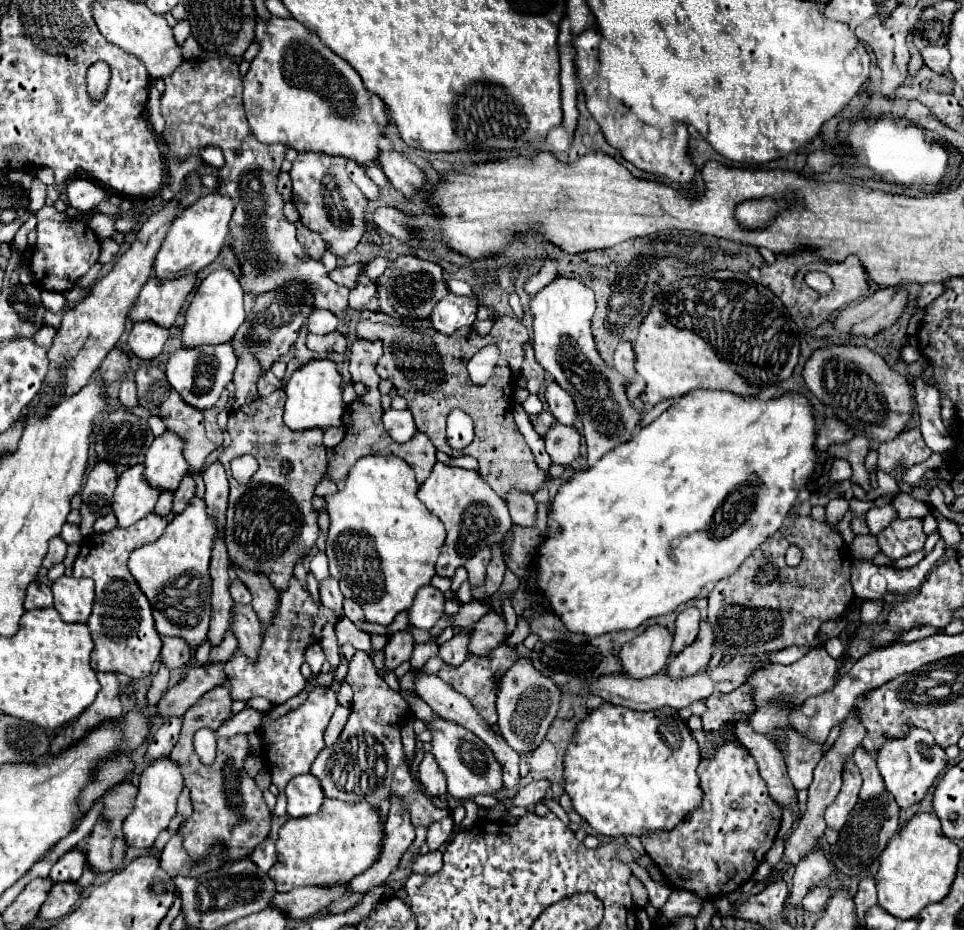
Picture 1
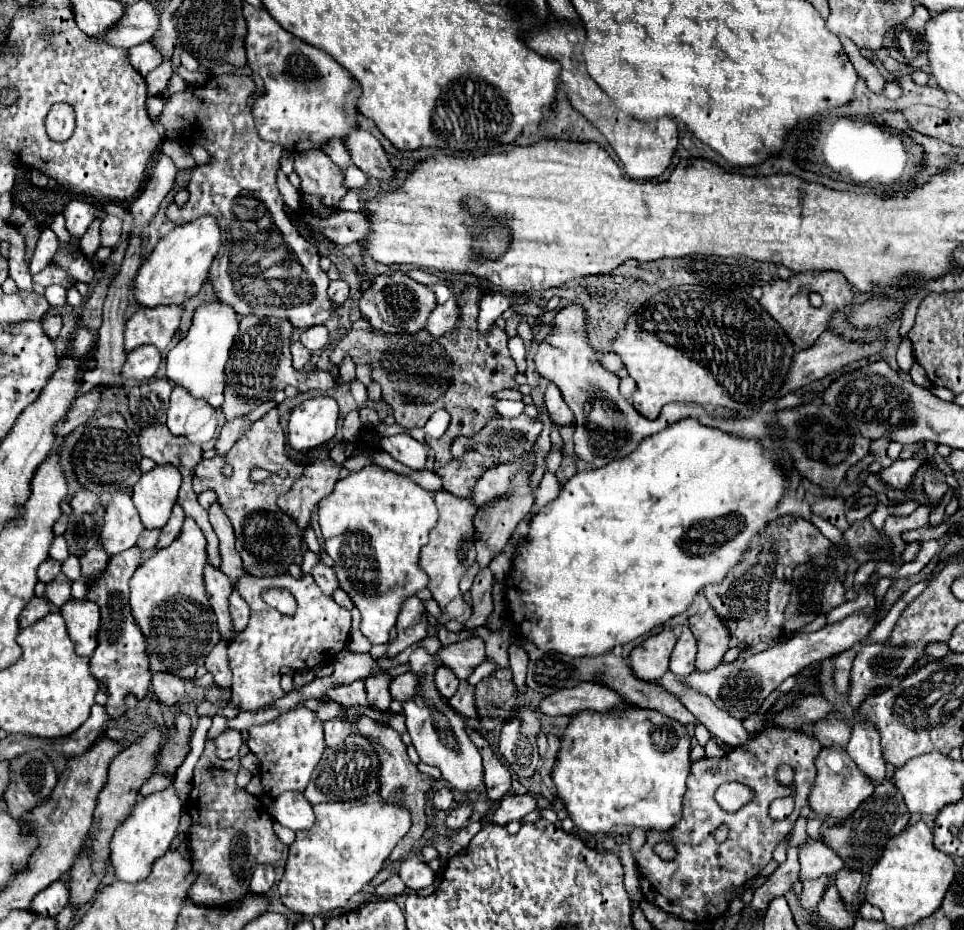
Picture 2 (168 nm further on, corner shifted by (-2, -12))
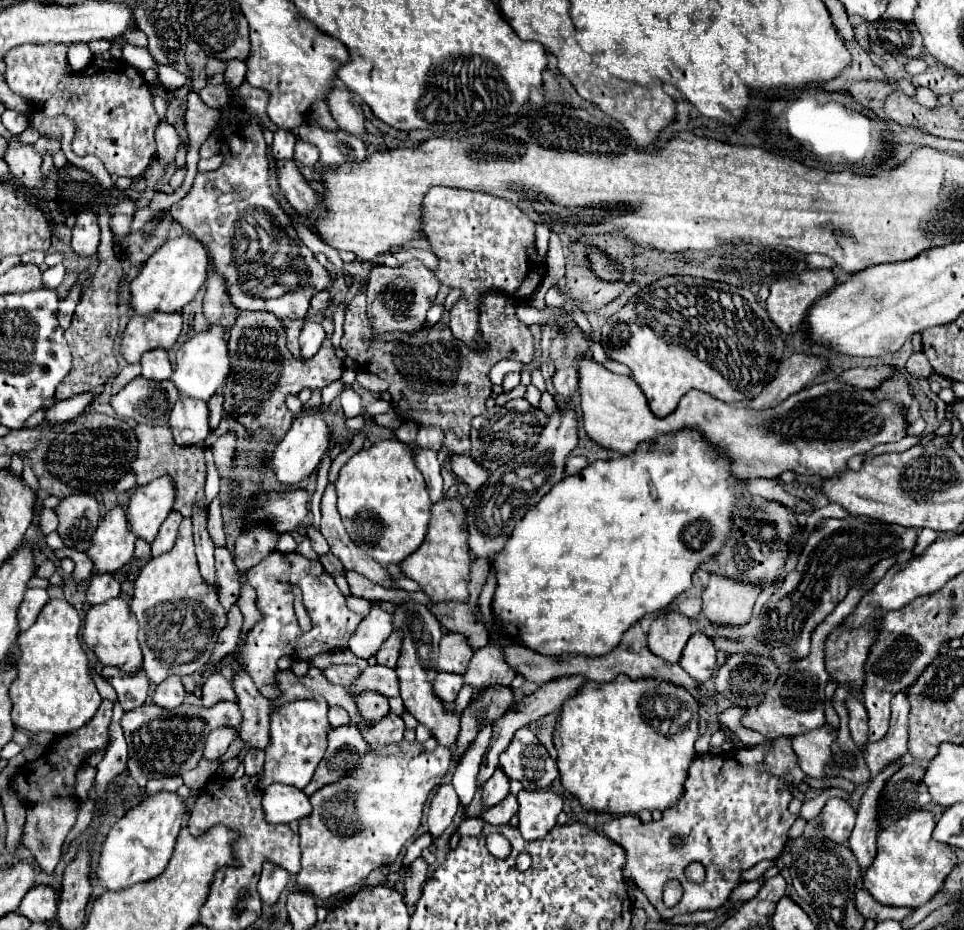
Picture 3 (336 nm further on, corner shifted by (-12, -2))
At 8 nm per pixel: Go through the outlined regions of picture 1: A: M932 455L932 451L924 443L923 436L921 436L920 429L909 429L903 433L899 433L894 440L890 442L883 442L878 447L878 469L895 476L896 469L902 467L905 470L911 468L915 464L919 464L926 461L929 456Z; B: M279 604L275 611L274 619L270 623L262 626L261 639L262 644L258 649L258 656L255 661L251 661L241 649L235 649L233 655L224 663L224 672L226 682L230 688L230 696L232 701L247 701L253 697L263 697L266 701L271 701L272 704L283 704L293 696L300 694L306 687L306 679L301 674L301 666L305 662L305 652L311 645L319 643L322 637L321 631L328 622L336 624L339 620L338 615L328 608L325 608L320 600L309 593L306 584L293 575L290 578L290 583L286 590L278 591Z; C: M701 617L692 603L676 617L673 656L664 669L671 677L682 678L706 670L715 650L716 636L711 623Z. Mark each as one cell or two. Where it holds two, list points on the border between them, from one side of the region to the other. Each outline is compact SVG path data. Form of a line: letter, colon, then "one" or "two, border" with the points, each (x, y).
A: one
B: one
C: two, border (702, 619), (699, 622), (696, 637), (673, 656)

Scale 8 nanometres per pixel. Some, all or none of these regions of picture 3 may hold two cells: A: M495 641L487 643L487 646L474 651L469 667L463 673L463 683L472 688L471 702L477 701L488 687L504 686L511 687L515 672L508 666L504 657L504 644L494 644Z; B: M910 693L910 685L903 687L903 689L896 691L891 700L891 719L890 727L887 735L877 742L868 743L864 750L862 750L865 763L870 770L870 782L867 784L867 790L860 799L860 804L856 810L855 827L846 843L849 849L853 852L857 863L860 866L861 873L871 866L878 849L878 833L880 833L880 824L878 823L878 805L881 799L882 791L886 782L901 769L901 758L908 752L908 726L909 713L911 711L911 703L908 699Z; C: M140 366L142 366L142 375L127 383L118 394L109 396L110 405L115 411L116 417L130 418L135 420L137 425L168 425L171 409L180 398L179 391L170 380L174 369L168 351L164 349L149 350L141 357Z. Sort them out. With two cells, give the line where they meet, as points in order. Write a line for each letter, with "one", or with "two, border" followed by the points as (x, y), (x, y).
A: one
B: two, border (899, 759), (896, 758), (887, 763), (870, 779)
C: two, border (142, 374), (144, 377), (156, 381), (162, 379), (169, 380)

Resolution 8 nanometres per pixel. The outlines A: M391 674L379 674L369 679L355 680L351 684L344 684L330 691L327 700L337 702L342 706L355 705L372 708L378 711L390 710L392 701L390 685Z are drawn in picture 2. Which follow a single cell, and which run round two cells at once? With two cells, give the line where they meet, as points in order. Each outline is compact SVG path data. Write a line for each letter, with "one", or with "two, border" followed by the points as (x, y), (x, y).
A: two, border (365, 681), (364, 689), (372, 707)

